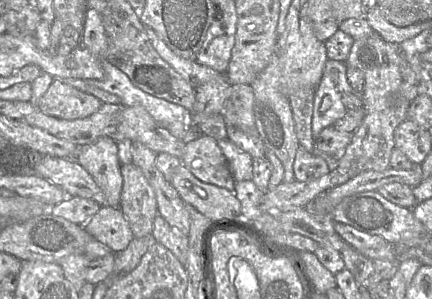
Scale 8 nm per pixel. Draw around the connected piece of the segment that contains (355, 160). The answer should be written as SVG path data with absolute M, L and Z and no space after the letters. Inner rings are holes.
M375 32L354 40L346 66L359 69L364 75L364 88L361 95L343 93L342 102L347 110L363 107L365 117L357 130L352 133L351 142L337 165L338 170L348 170L350 176L373 170L384 171L390 167L392 150L395 147L394 131L407 119L410 106L401 93L400 50L398 44L384 41Z

